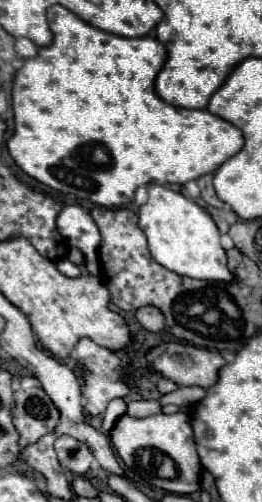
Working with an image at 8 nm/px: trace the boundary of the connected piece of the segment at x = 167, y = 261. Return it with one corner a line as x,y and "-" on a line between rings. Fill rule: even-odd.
152,184
152,188
148,188
148,202
140,206
138,216
138,226
144,230
150,254
158,264
180,276
190,276
198,280
234,280
226,266
226,252
220,246
218,226
212,216
194,200
160,184

